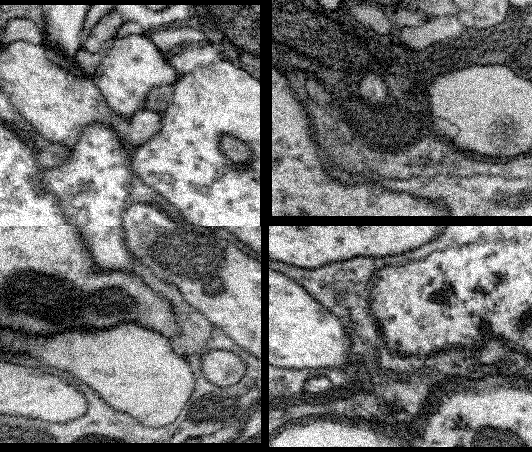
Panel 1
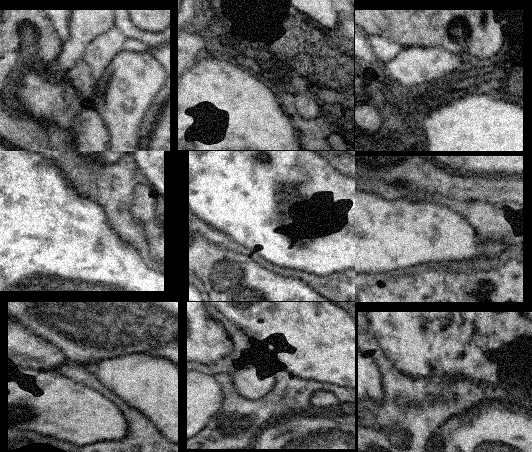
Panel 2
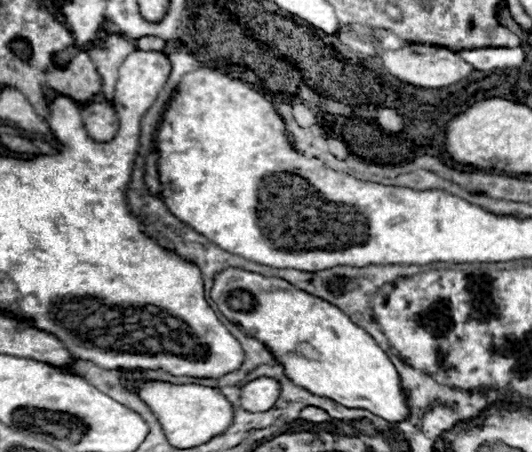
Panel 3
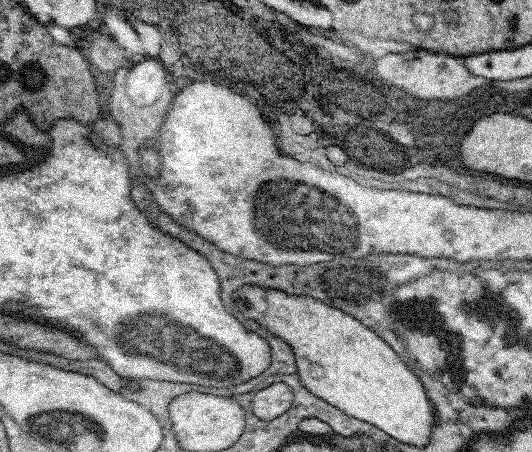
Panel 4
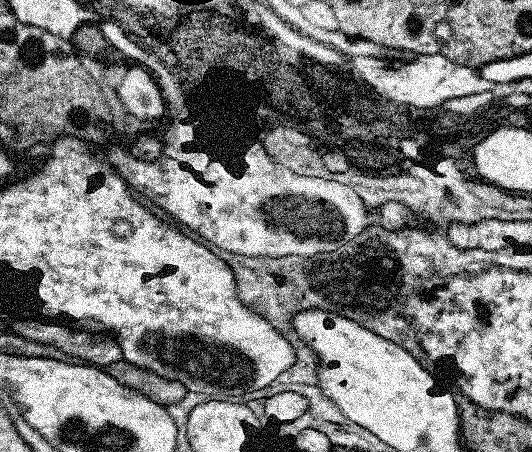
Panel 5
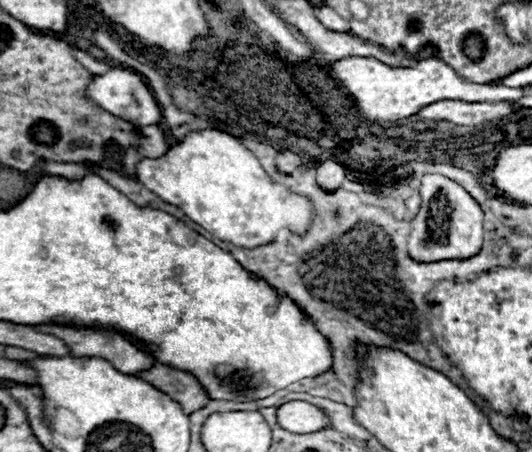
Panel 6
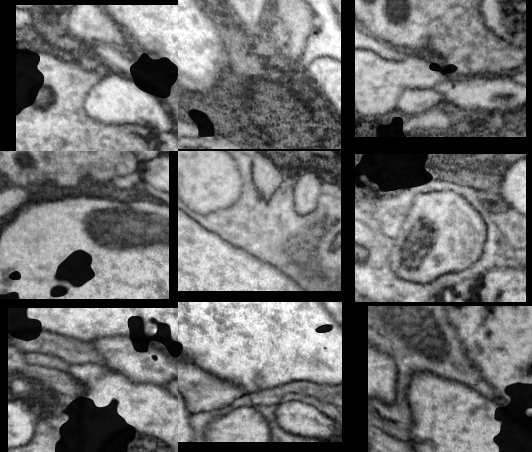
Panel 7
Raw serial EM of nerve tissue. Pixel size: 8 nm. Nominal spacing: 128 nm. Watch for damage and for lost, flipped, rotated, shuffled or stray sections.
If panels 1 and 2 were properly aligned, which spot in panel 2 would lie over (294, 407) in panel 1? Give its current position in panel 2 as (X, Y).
(301, 409)

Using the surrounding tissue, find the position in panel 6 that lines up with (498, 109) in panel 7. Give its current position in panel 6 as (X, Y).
(504, 123)

